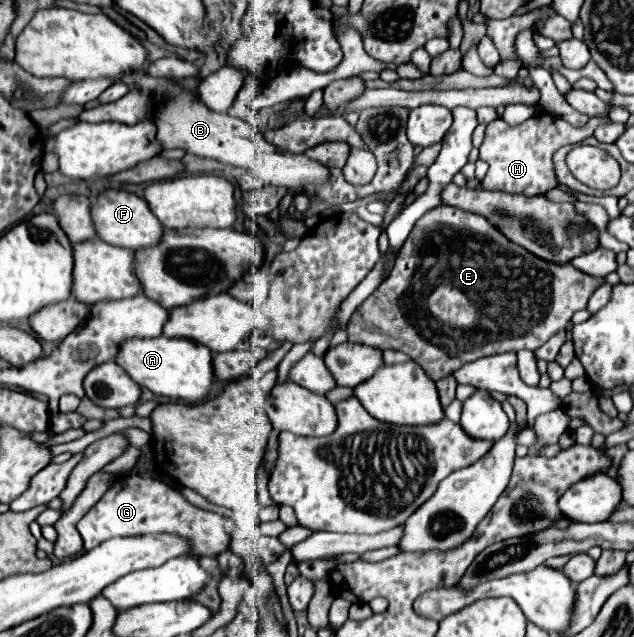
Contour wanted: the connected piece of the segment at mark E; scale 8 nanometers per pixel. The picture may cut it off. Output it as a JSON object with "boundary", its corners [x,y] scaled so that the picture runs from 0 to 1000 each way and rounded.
{"boundary":[[[691,322],[688,328],[678,328],[675,334],[669,334],[656,347],[653,359],[647,363],[640,381],[634,385],[634,391],[628,397],[628,407],[625,407],[625,416],[621,416],[615,435],[609,441],[603,441],[599,451],[555,491],[555,501],[552,501],[549,513],[546,513],[549,535],[571,538],[571,542],[584,542],[584,545],[593,545],[593,548],[628,548],[628,551],[637,551],[644,560],[650,560],[672,582],[672,589],[678,595],[691,598],[697,592],[713,589],[713,582],[719,582],[732,570],[751,567],[757,560],[770,560],[770,557],[782,557],[782,554],[801,554],[801,551],[811,551],[814,554],[820,548],[845,551],[871,526],[877,526],[883,516],[893,516],[893,510],[899,507],[902,495],[927,479],[927,469],[931,469],[934,457],[940,457],[940,451],[946,451],[950,444],[953,444],[953,438],[940,438],[940,435],[921,432],[918,425],[905,422],[902,416],[874,416],[874,413],[864,413],[864,410],[858,410],[858,407],[833,397],[826,388],[801,378],[760,338],[748,338],[748,334],[738,334],[738,331],[710,325],[710,322]]]}

